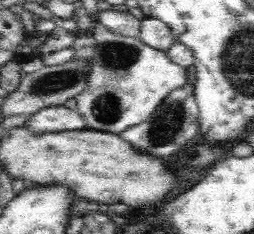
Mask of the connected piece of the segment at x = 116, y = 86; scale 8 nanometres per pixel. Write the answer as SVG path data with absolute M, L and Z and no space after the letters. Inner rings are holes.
M95 26L90 35L72 29L74 58L91 59L93 68L87 88L75 96L77 111L85 117L87 129L119 134L141 124L172 92L187 82L187 69L175 64L167 52L147 46L140 37L120 35Z

